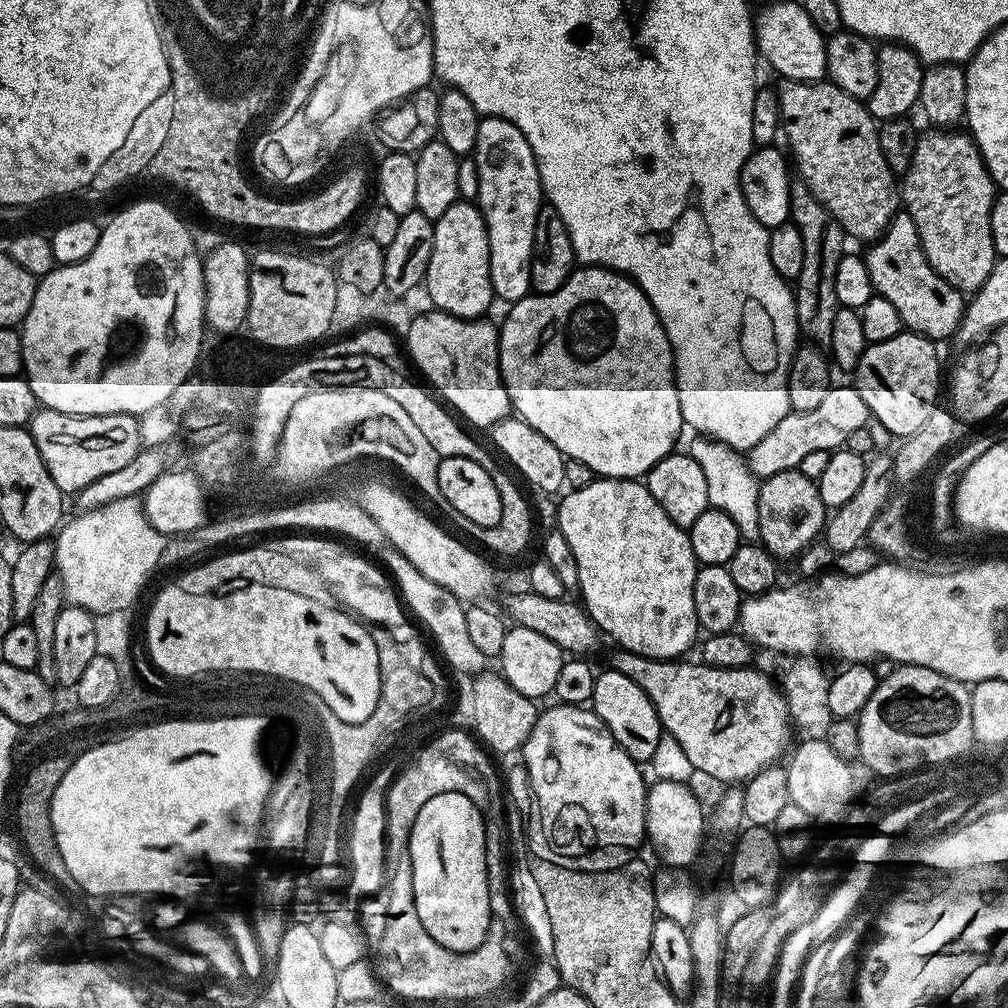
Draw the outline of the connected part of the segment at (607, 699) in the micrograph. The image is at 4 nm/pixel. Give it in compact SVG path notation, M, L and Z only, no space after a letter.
M615 670L601 671L594 682L594 694L590 707L610 730L610 734L626 750L626 754L637 762L651 761L662 735L659 716L650 698L637 682L626 678Z

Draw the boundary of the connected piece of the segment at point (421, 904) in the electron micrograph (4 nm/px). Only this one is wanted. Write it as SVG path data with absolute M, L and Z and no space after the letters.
M433 792L431 798L418 810L408 843L408 857L412 863L414 882L414 906L418 906L418 918L426 926L426 934L441 944L443 940L468 940L468 924L484 924L491 929L494 924L492 903L488 893L486 870L486 823L481 809L466 794L461 792Z

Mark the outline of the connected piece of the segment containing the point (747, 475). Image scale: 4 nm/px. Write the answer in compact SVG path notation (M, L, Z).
M698 436L695 438L696 440L692 441L688 448L688 454L702 466L707 474L709 505L730 514L745 541L757 541L760 536L757 510L757 494L760 484L757 477L753 475L745 459L735 449L709 437Z

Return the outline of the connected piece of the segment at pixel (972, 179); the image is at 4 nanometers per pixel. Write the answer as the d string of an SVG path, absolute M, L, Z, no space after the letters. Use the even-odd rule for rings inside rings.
M946 130L932 131L936 132L919 137L912 162L907 172L903 173L902 200L903 203L904 200L908 203L906 211L916 224L916 230L920 234L920 247L924 249L924 258L933 272L937 272L957 292L975 294L986 282L986 278L990 278L998 259L992 245L990 226L992 204L997 198L998 189L971 135L950 136Z

